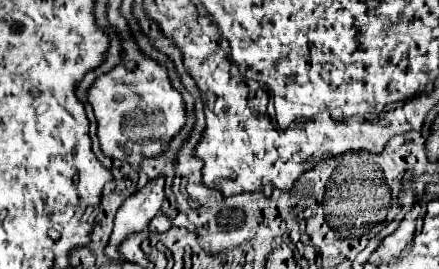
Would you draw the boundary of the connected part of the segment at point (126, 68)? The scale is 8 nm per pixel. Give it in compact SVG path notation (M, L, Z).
M117 32L117 36L121 42L121 62L107 74L95 78L87 90L87 100L95 110L103 154L137 164L143 158L157 156L183 128L185 104L179 92L171 86L167 70L141 54L129 32Z

